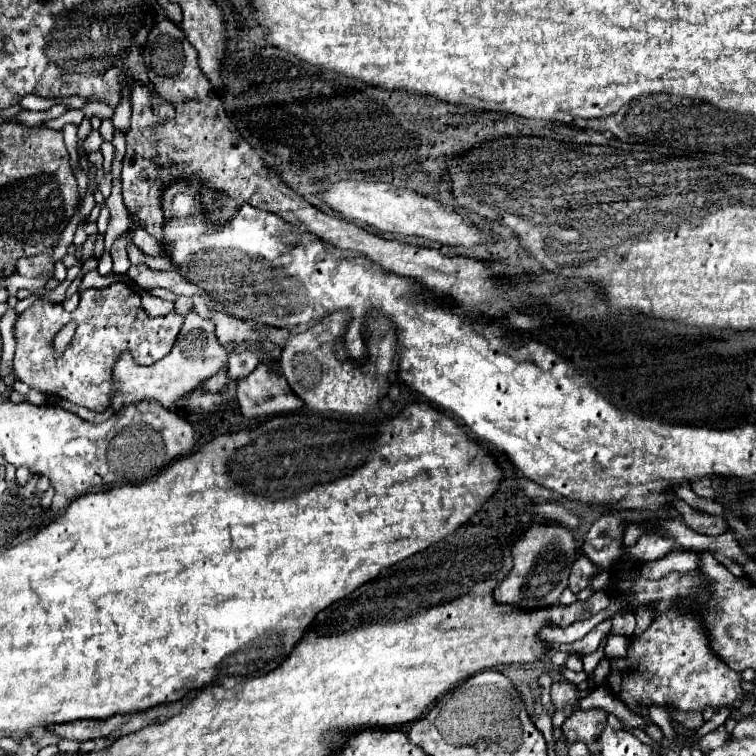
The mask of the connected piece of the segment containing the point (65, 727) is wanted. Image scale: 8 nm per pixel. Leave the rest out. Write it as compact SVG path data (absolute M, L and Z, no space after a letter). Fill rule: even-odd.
M112 715L110 719L82 719L82 721L74 721L74 723L60 723L60 725L52 725L48 729L56 731L60 737L64 739L74 739L74 741L88 741L88 739L100 739L100 737L108 737L110 733L118 731L118 727L122 727L126 723L124 715Z

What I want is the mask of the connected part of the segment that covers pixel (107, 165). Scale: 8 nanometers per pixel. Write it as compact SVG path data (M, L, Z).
M110 141L102 143L102 155L104 155L104 175L108 175L112 171L112 159L114 159L114 145Z

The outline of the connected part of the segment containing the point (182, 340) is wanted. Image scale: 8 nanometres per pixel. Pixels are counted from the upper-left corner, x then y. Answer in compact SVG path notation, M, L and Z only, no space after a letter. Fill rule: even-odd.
M190 311L186 323L180 329L176 345L172 351L156 361L150 367L138 365L130 351L124 351L114 363L114 395L110 401L110 409L114 413L122 411L128 405L138 405L142 401L156 401L162 407L170 409L180 397L190 393L198 383L216 375L222 367L228 365L228 351L218 343L214 335L214 323L202 319L196 311Z

